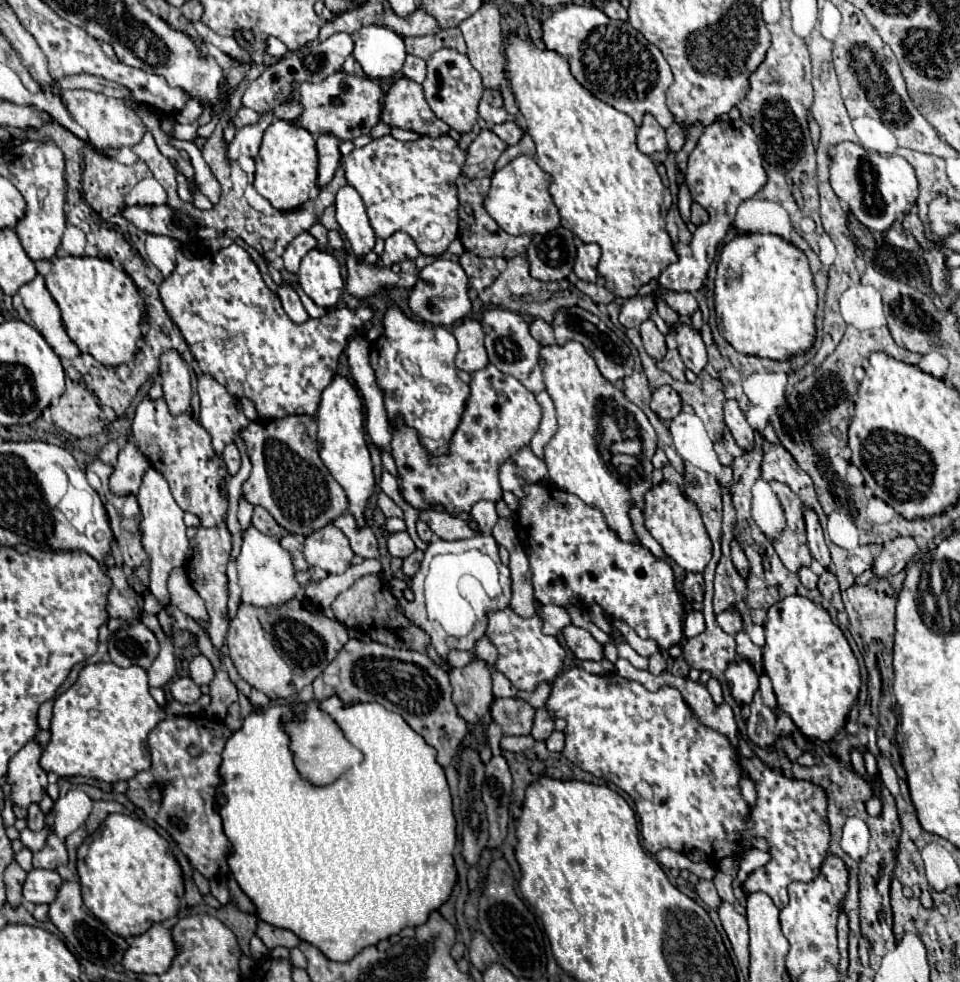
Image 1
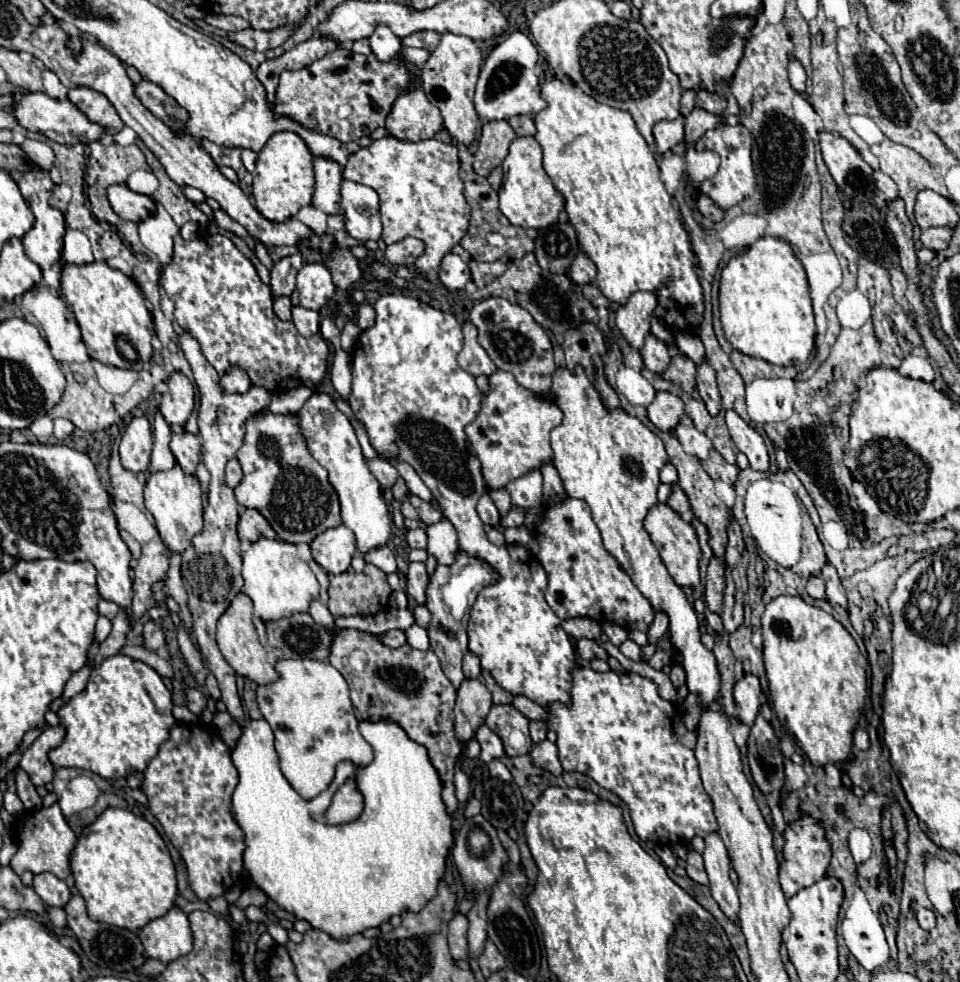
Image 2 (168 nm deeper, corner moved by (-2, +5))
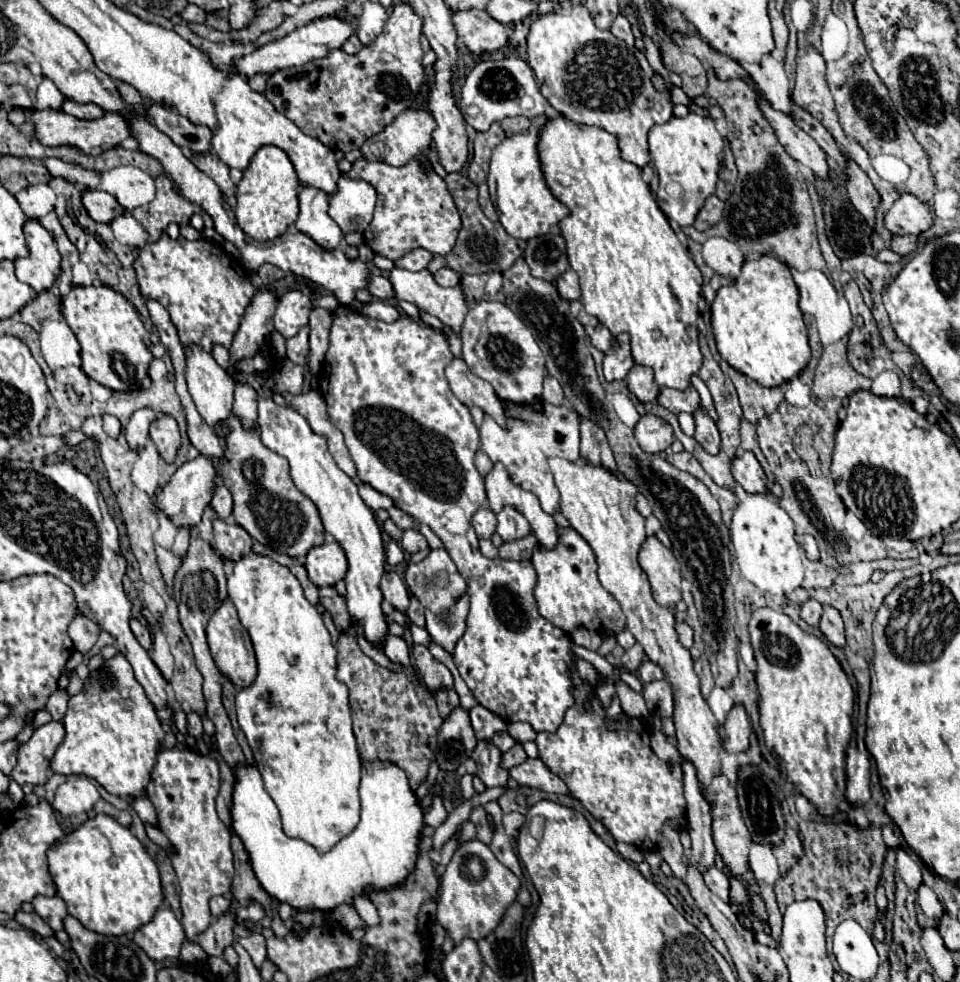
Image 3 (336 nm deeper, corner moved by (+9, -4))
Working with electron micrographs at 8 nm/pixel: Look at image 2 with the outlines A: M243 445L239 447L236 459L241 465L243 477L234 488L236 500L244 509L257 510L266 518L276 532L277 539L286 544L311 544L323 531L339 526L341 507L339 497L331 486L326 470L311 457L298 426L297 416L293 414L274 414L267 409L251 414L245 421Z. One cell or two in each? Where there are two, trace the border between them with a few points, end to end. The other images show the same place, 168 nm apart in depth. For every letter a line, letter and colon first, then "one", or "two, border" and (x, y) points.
A: one

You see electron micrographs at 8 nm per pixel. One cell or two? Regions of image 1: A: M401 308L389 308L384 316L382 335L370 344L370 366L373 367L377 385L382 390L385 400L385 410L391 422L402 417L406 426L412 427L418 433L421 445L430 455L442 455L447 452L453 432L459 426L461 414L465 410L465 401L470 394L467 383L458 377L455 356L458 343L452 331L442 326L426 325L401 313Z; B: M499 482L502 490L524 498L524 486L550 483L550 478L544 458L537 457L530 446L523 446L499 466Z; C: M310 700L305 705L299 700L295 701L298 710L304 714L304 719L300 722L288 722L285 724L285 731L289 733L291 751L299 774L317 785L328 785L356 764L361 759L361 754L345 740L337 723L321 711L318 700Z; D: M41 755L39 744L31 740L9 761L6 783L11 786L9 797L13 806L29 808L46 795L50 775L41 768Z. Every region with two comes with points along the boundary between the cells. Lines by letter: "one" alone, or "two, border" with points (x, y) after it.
A: one
B: one
C: one
D: one

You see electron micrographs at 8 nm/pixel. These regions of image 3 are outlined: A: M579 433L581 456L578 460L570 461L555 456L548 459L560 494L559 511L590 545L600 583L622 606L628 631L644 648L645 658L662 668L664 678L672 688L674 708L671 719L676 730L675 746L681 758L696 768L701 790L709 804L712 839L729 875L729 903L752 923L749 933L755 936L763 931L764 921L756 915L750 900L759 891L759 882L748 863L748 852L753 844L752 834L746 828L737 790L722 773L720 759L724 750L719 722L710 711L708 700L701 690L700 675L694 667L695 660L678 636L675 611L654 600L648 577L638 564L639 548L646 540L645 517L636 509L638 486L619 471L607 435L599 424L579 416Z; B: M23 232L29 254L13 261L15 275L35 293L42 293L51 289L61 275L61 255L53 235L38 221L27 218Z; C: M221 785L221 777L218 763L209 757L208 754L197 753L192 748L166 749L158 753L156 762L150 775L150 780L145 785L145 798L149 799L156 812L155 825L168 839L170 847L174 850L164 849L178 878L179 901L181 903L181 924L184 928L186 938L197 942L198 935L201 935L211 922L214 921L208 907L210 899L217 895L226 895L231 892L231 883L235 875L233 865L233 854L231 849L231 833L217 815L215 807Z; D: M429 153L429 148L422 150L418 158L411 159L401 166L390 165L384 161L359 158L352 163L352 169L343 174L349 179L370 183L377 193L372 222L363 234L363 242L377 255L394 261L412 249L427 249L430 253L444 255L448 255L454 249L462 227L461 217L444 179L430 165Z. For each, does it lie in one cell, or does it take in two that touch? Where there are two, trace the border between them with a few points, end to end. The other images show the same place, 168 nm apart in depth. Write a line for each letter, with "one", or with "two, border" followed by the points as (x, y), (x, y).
A: two, border (580, 456), (585, 456), (593, 463), (602, 464), (612, 470), (617, 469)
B: one
C: one
D: one

